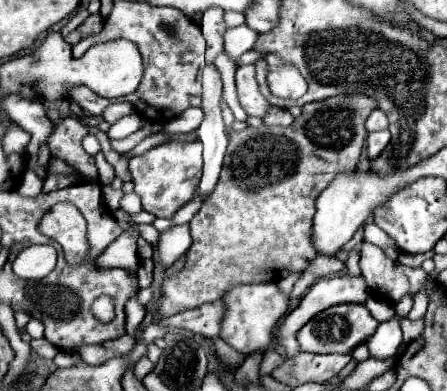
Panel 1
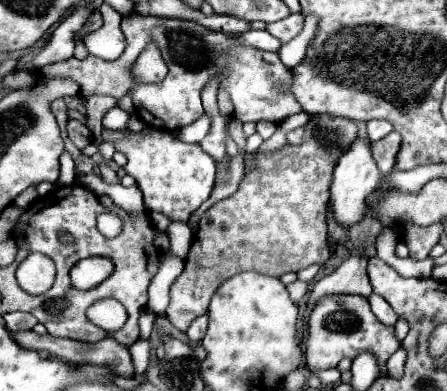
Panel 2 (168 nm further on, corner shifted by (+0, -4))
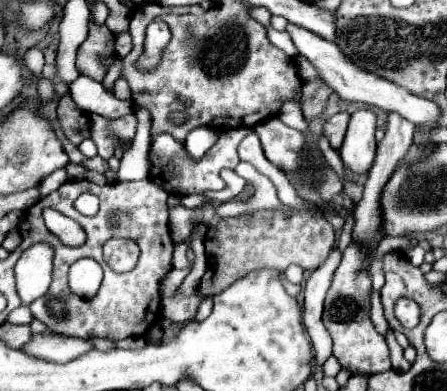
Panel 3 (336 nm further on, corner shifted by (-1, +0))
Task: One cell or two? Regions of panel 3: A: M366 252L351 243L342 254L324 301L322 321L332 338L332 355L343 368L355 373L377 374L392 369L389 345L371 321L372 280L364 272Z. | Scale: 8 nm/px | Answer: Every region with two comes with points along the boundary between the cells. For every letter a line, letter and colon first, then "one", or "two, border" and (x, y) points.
A: one

